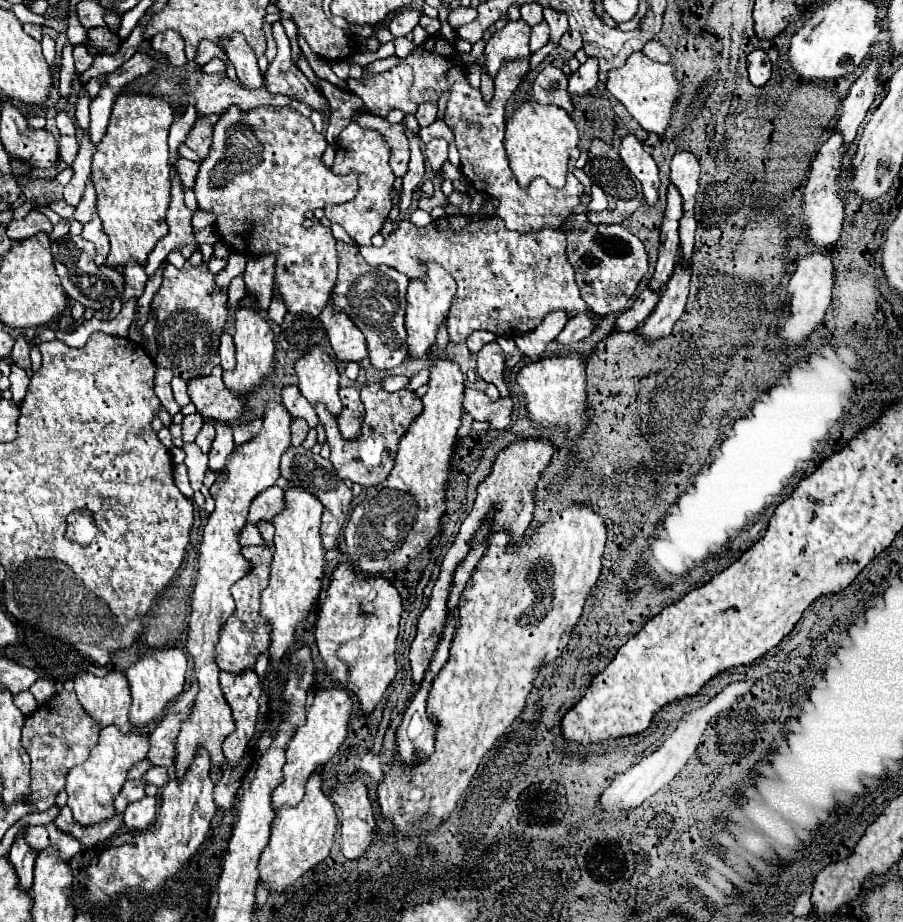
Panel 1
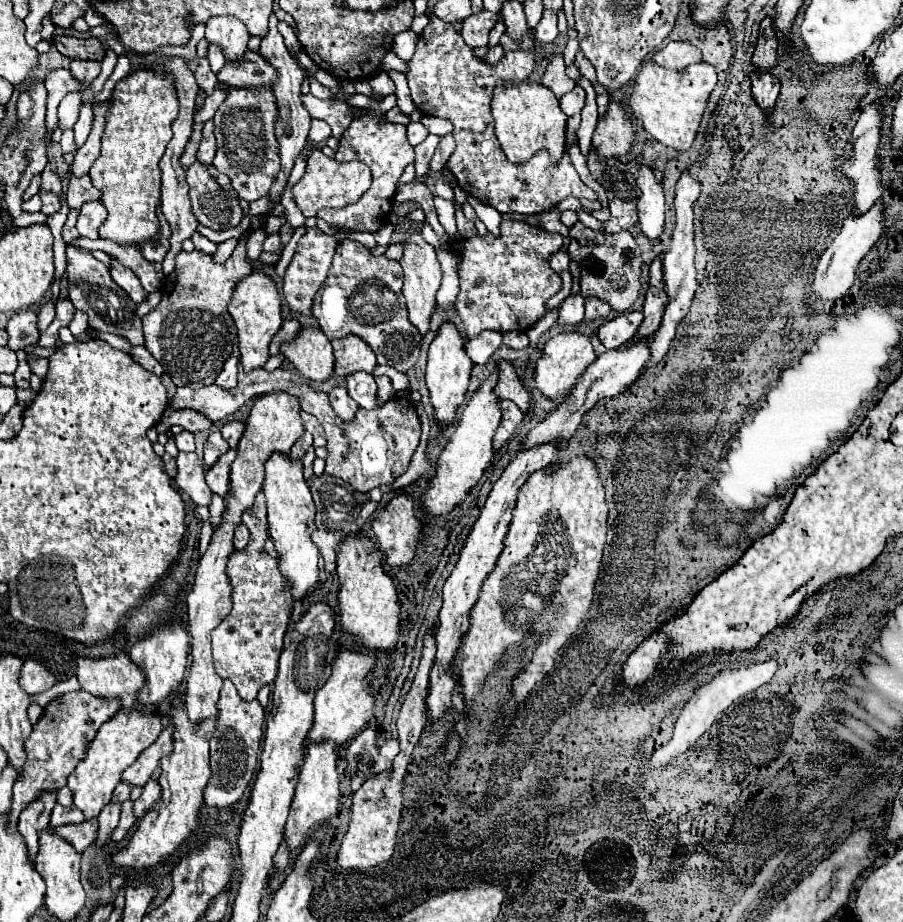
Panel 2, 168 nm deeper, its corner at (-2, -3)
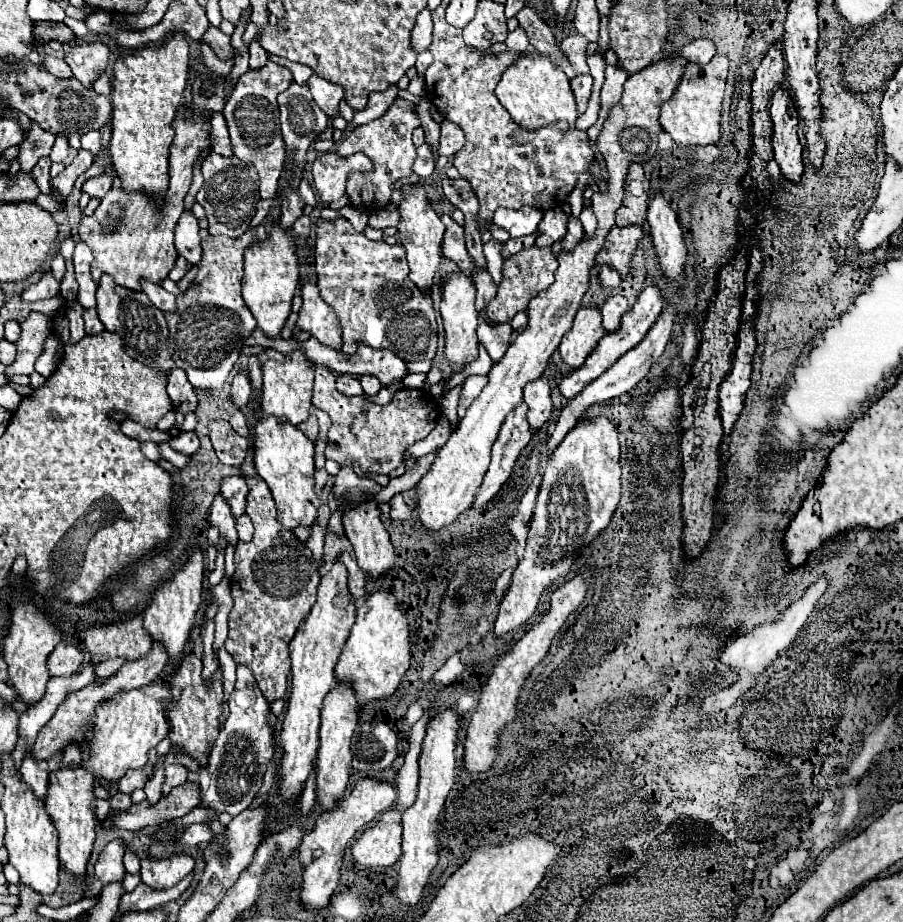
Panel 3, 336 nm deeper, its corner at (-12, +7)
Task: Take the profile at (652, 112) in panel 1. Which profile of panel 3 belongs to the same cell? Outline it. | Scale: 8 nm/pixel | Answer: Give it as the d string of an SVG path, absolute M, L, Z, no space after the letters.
M716 55L708 65L690 63L684 71L684 77L674 93L674 97L662 105L660 123L666 133L674 139L678 147L696 147L696 145L716 145L720 141L720 117L722 117L722 99L728 73L728 59Z

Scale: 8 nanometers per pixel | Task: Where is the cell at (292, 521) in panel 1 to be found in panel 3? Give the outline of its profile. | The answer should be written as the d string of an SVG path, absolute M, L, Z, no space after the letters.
M260 405L254 407L254 417L254 467L256 475L266 481L274 495L278 519L288 529L298 525L312 525L320 507L320 501L314 493L314 443L288 421L280 421L278 417L264 417Z

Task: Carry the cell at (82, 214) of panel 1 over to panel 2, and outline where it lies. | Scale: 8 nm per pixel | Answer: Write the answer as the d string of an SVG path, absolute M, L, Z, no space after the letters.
M86 201L80 207L76 227L82 237L98 239L98 227L106 221L106 217L108 217L108 213L106 213L106 207L102 205L102 201Z

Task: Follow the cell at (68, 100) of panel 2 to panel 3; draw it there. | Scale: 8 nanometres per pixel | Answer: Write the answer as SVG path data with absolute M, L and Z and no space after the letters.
M78 43L70 51L66 51L64 61L72 69L74 77L80 79L80 83L86 83L86 87L90 87L98 73L106 69L108 53L110 49L104 43Z

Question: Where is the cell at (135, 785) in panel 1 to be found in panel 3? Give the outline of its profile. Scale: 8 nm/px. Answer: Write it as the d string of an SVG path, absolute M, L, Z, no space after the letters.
M120 839L106 845L94 867L94 881L84 889L82 897L96 897L106 883L124 879L126 869L122 865L122 855L124 855L124 845Z

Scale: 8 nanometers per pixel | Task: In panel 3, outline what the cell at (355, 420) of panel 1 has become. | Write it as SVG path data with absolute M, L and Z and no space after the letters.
M338 375L336 387L338 387L338 391L344 393L344 395L364 395L358 377L352 377L352 375Z

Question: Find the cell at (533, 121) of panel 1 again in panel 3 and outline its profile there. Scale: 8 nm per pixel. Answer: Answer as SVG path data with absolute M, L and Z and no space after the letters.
M536 51L520 55L516 63L500 75L500 81L496 85L496 97L508 109L512 119L526 129L546 127L554 121L568 121L570 127L574 127L574 121L578 117L570 79L550 61L548 55L540 55Z

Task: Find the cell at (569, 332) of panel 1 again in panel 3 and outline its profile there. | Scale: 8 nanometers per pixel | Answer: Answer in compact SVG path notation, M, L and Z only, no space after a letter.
M600 265L598 277L600 277L600 283L602 283L606 289L616 289L616 287L620 285L618 273L616 273L612 267L608 267L608 265Z

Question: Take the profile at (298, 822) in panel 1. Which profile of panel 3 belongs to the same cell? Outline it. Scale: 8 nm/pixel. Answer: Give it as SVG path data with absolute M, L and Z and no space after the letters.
M336 683L328 695L324 697L322 707L322 723L320 723L320 747L318 747L318 761L316 761L316 773L318 773L318 789L316 799L324 805L324 809L334 807L334 803L344 795L348 779L350 779L350 739L358 725L358 701L352 689L352 683Z

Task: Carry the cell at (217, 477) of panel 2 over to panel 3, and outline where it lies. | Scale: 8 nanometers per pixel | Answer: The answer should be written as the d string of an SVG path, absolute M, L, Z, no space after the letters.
M226 477L222 483L222 497L226 503L232 507L232 515L238 519L246 511L246 495L248 495L248 485L246 479L242 477Z

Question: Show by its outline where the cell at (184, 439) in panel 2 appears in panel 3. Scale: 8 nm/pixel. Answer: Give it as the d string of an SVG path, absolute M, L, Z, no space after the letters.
M188 431L188 433L180 433L176 435L172 441L170 441L170 447L174 447L176 451L180 451L182 455L192 455L196 449L198 449L198 437L194 431Z

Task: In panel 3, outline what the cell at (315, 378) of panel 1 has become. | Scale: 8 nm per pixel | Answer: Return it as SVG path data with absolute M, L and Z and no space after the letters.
M304 281L300 291L304 305L298 311L298 329L310 331L322 345L330 345L338 351L342 347L342 329L336 313L322 301L316 283Z

